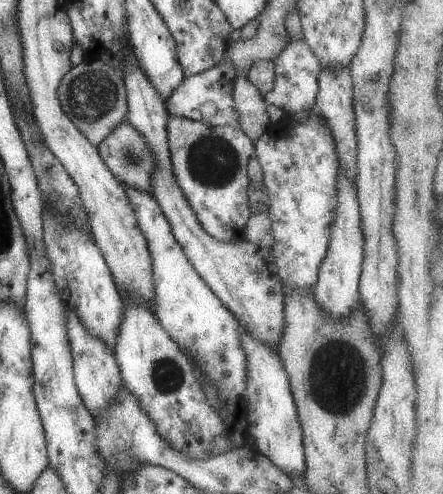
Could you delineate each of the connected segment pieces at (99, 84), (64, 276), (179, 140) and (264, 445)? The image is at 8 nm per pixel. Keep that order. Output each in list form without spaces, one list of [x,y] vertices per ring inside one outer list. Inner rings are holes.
[[[102,60],[82,61],[69,68],[57,86],[57,98],[65,116],[93,147],[97,147],[119,122],[126,120],[127,100],[122,74]]]
[[[45,200],[42,204],[41,223],[44,250],[57,294],[65,308],[75,312],[77,320],[89,330],[89,334],[103,340],[113,352],[123,302],[95,240],[81,228],[79,220],[73,220],[69,212],[61,212],[61,208],[57,208],[51,200]]]
[[[166,115],[169,160],[174,179],[189,207],[195,212],[205,233],[213,239],[225,243],[240,239],[250,216],[246,195],[250,183],[246,165],[254,153],[253,142],[233,126],[211,127],[189,118]]]
[[[239,327],[239,344],[245,354],[245,422],[250,442],[288,477],[304,476],[304,451],[300,424],[289,387],[289,378],[278,353]]]

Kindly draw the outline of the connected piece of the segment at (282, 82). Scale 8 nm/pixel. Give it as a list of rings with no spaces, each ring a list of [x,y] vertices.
[[[287,35],[286,40],[285,48],[274,60],[273,87],[263,95],[263,102],[265,105],[279,107],[290,115],[301,110],[312,110],[317,96],[317,74],[320,72],[320,64],[303,38],[289,38]]]

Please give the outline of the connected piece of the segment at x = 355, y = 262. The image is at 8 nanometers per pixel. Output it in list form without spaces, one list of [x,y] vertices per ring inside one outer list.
[[[339,166],[336,174],[336,204],[330,224],[329,244],[325,258],[317,268],[317,282],[312,290],[317,308],[321,308],[321,312],[325,312],[325,316],[329,316],[331,320],[341,320],[341,316],[349,316],[349,312],[353,312],[353,308],[357,308],[357,302],[360,302],[358,279],[361,274],[364,242],[354,182],[339,169]]]

